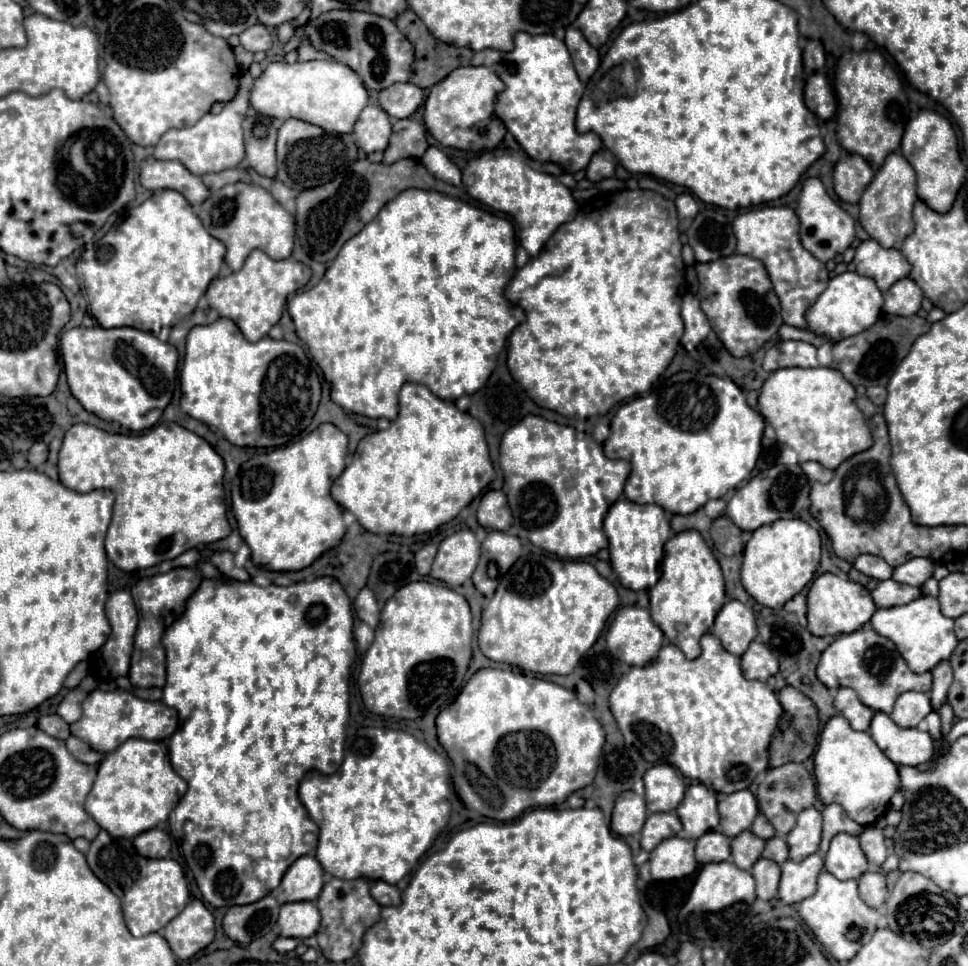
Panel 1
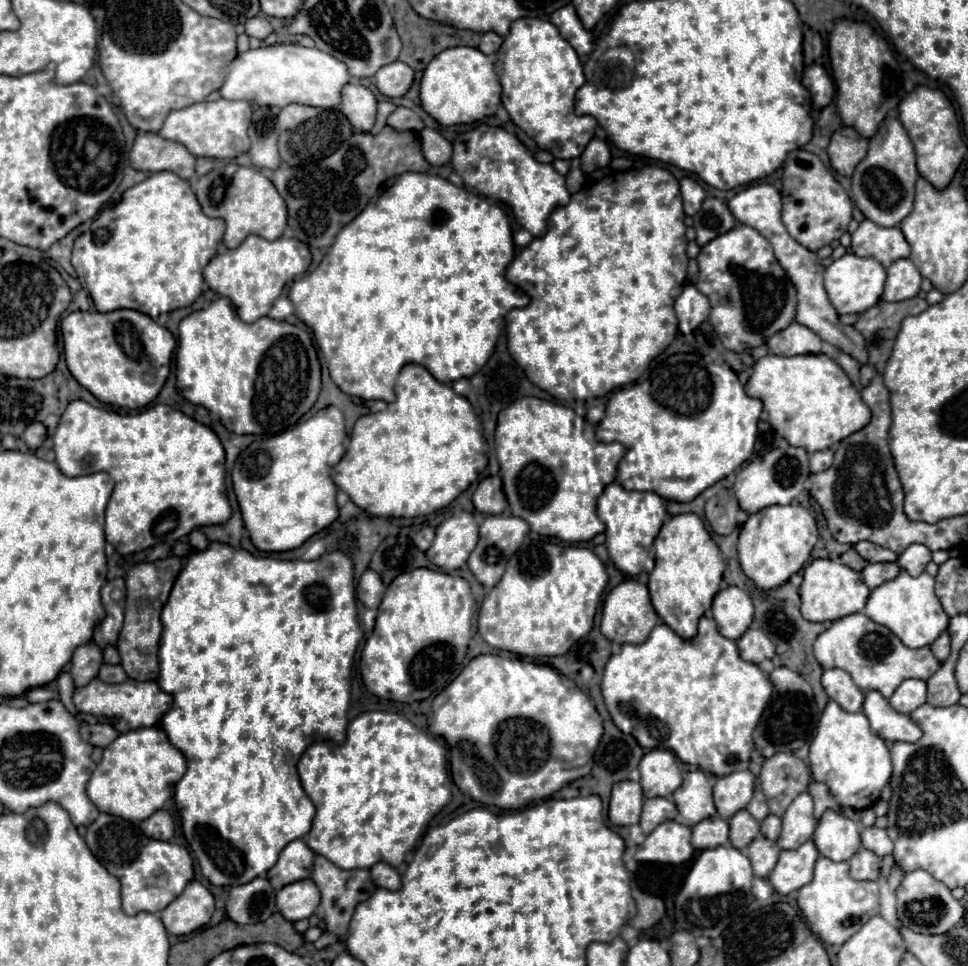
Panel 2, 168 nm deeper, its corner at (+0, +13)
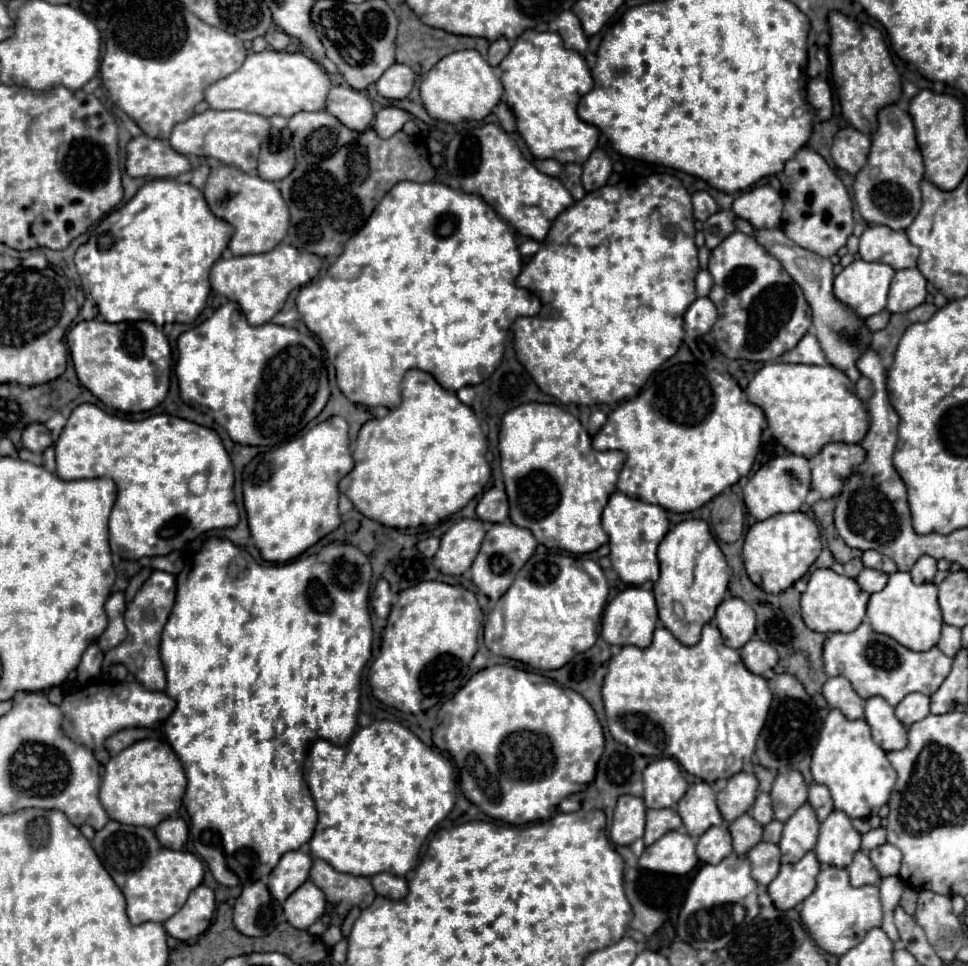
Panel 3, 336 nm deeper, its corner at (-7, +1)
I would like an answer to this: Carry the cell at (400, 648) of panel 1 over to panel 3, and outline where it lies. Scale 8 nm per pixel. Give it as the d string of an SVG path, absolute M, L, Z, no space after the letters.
M419 582L403 590L391 608L381 642L381 654L369 668L373 696L391 708L411 714L429 710L431 706L449 700L467 682L469 662L477 652L477 632L481 626L483 612L477 604L477 598L463 586L451 586L445 582Z

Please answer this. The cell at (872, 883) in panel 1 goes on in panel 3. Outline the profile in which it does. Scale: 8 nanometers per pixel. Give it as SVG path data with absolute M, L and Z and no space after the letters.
M859 850L853 856L853 862L847 866L849 878L851 878L851 886L865 886L865 884L877 884L879 874L875 870L875 866L871 866L871 860L867 856L867 852Z

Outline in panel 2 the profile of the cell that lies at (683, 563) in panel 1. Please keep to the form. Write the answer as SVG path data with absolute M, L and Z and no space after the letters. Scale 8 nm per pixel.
M678 514L662 526L650 553L655 559L655 567L649 574L647 585L658 616L678 636L694 638L700 616L710 610L712 598L720 591L722 574L726 568L720 548L696 514Z

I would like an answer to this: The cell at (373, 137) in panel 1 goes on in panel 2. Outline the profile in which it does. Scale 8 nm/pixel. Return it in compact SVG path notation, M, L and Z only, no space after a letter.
M348 84L344 86L344 98L340 110L350 120L356 132L370 132L376 122L378 100L366 86Z

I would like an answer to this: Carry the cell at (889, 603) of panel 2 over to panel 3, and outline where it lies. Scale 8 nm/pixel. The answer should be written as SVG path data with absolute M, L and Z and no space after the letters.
M893 572L889 574L887 586L881 592L871 594L867 604L867 620L871 622L873 630L879 630L879 634L895 638L909 650L929 650L939 642L943 626L943 616L937 604L937 586L915 586L909 572Z

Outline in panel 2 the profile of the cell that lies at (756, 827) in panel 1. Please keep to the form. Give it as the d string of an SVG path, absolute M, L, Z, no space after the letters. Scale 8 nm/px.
M760 788L754 792L754 798L752 798L752 802L746 806L746 810L748 810L756 820L764 820L764 818L770 814L768 804L766 804L766 798L764 798L764 794L762 794Z

